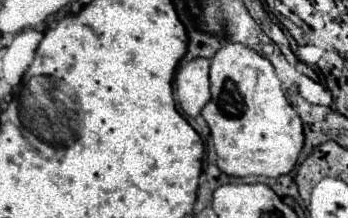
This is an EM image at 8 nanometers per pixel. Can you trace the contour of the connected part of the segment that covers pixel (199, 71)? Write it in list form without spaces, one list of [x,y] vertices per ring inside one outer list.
[[[194,58],[186,62],[174,78],[176,96],[184,114],[196,118],[200,110],[210,100],[210,84],[208,84],[208,68],[210,62],[206,58]]]

